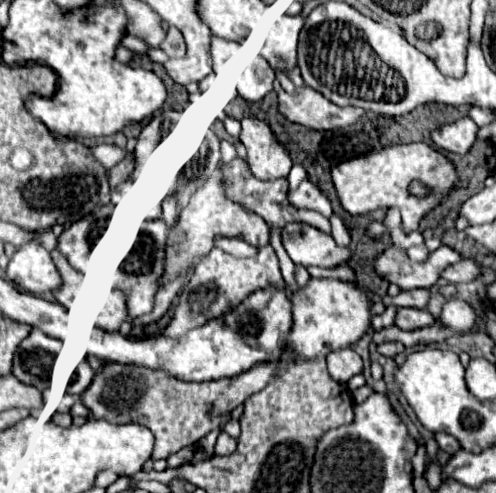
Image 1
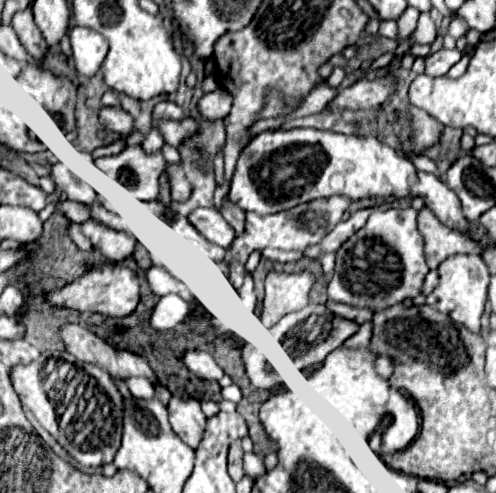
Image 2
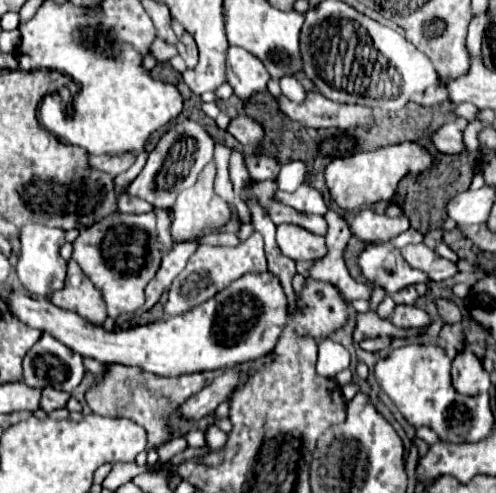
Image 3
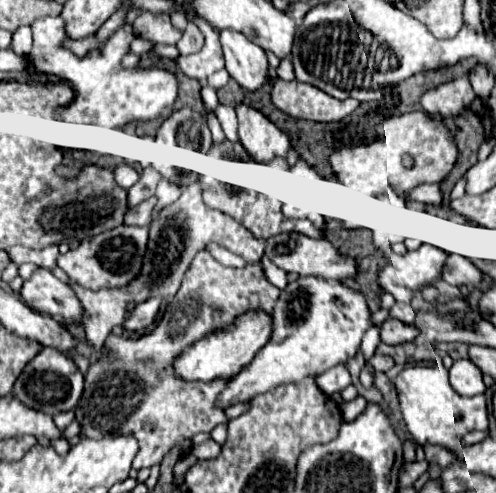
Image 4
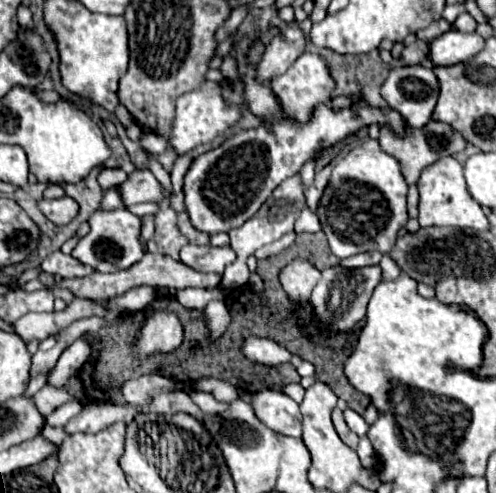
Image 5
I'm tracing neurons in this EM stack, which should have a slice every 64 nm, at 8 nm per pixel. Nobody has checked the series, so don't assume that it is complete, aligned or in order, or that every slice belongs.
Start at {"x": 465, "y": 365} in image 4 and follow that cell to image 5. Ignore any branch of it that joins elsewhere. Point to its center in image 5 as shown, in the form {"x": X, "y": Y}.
{"x": 9, "y": 163}

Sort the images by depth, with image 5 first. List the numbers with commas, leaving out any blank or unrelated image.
5, 2, 3, 1, 4

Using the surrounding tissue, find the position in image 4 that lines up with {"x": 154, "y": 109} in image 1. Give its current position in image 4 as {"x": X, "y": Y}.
{"x": 171, "y": 112}

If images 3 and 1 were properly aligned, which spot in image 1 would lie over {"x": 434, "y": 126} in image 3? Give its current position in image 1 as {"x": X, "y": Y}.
{"x": 441, "y": 130}

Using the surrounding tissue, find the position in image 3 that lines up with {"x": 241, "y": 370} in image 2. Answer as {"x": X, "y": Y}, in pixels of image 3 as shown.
{"x": 212, "y": 136}

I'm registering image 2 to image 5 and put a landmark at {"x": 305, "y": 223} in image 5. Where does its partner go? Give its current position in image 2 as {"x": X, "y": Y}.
{"x": 317, "y": 248}

